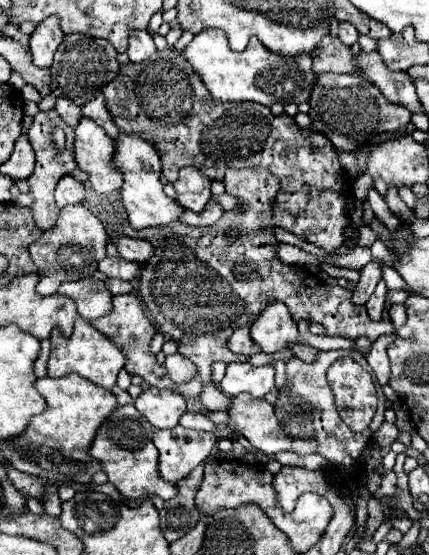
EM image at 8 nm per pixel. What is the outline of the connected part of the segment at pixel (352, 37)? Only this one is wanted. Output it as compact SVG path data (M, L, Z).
M340 23L338 25L338 39L344 45L354 45L358 41L358 37L360 37L360 33L356 31L354 25L350 25L350 23Z

